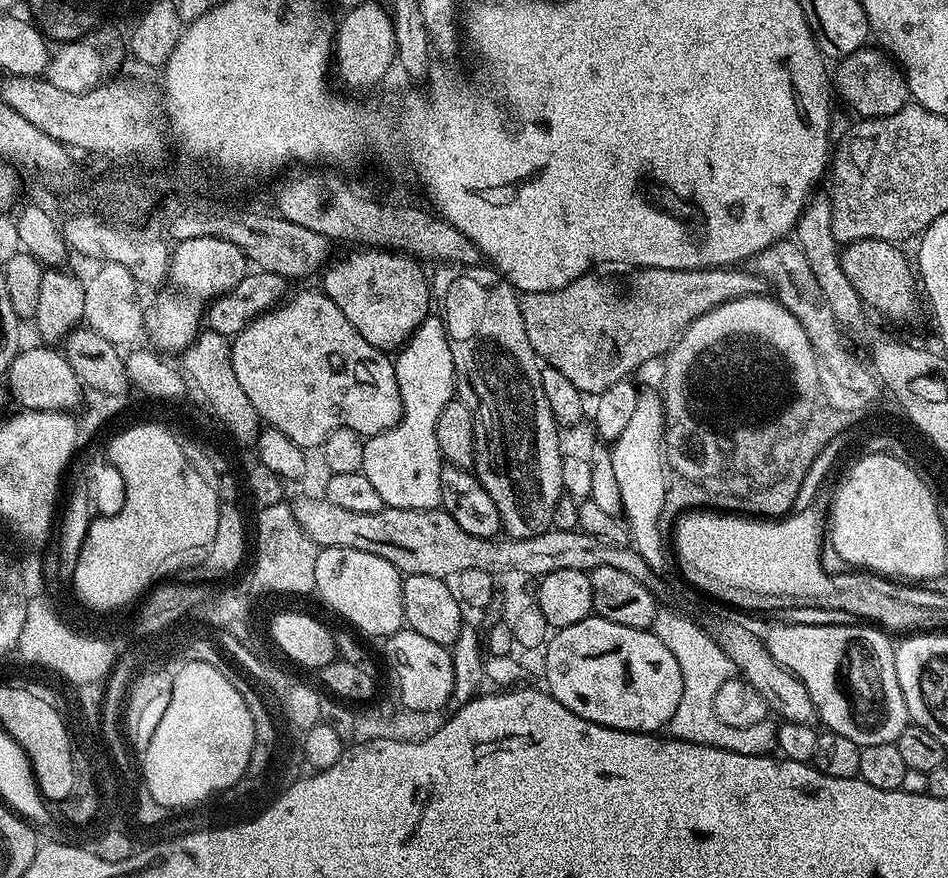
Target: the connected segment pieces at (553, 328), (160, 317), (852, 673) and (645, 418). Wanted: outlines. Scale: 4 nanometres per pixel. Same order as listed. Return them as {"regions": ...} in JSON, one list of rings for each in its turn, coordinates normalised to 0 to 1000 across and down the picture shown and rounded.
{"regions":[[[[769,303],[766,305],[729,305],[728,308],[703,308],[701,305],[685,305],[680,304],[667,319],[667,325],[654,334],[648,325],[641,319],[636,319],[633,314],[624,314],[629,312],[617,312],[612,314],[605,321],[601,321],[597,326],[593,326],[589,330],[580,330],[579,333],[555,333],[549,337],[549,356],[553,363],[555,371],[555,385],[559,385],[559,394],[565,400],[569,409],[575,416],[586,418],[597,427],[601,435],[605,437],[609,444],[615,449],[632,449],[638,446],[643,440],[648,440],[652,434],[661,432],[670,421],[675,419],[678,415],[684,415],[688,409],[699,407],[705,397],[716,387],[720,378],[733,367],[734,363],[741,362],[747,354],[753,353],[763,345],[774,344],[776,341],[787,339],[788,337],[805,337],[811,331],[812,325],[801,310],[790,308],[785,303]]],[[[225,269],[196,271],[189,274],[185,281],[180,284],[177,298],[177,319],[180,320],[180,323],[182,322],[181,329],[178,333],[170,331],[168,334],[170,337],[166,339],[165,347],[158,351],[154,360],[155,386],[160,386],[166,392],[164,395],[173,403],[181,403],[177,401],[190,403],[193,402],[194,397],[199,396],[203,393],[203,388],[207,386],[212,377],[213,366],[216,363],[219,347],[229,337],[247,330],[247,326],[251,326],[251,321],[255,321],[255,317],[262,313],[264,309],[262,293],[247,276],[241,276],[238,271],[226,271]]],[[[822,708],[815,711],[816,713],[811,718],[810,724],[808,720],[808,732],[816,754],[821,754],[829,763],[833,763],[846,777],[846,781],[850,781],[850,786],[854,789],[854,795],[861,805],[864,823],[869,823],[868,828],[872,833],[888,836],[891,841],[897,841],[897,845],[906,847],[908,852],[926,850],[927,847],[943,847],[945,845],[947,836],[951,836],[951,831],[956,831],[960,821],[956,809],[956,795],[951,795],[951,781],[947,781],[945,739],[942,730],[937,730],[939,724],[936,719],[924,713],[917,713],[911,708],[900,708],[897,713],[842,713],[841,711],[825,711]]],[[[695,445],[675,446],[673,458],[669,462],[669,472],[665,481],[660,481],[660,490],[645,507],[646,525],[648,526],[648,541],[652,544],[652,558],[656,563],[656,588],[665,603],[665,615],[673,631],[681,636],[689,651],[699,653],[700,620],[703,624],[701,607],[696,605],[698,576],[703,567],[705,547],[703,546],[703,525],[700,523],[700,458]]]]}

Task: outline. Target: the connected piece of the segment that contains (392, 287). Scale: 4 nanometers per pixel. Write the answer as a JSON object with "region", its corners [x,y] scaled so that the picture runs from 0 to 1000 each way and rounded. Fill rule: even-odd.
{"region":[[[395,281],[373,286],[378,287],[360,296],[351,295],[341,306],[340,331],[365,358],[369,371],[373,371],[390,394],[408,402],[421,399],[454,358],[451,345],[457,345],[458,338],[453,315],[443,306],[446,305],[444,297],[434,292]]]}

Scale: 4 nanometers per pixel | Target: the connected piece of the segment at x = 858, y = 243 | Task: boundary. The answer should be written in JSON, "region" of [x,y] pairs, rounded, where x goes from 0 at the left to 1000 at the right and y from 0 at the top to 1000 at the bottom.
{"region":[[[903,273],[889,281],[886,301],[898,326],[917,352],[922,351],[945,369],[964,369],[970,360],[970,346],[973,351],[968,319],[961,297],[958,298],[947,282],[950,281],[938,273]]]}

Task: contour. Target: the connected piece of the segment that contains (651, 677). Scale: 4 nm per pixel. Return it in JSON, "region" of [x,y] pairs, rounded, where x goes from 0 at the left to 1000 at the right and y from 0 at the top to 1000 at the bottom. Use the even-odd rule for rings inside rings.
{"region":[[[628,699],[581,721],[573,765],[576,787],[597,809],[648,831],[695,835],[719,800],[719,763],[696,728],[685,716],[652,713]]]}

